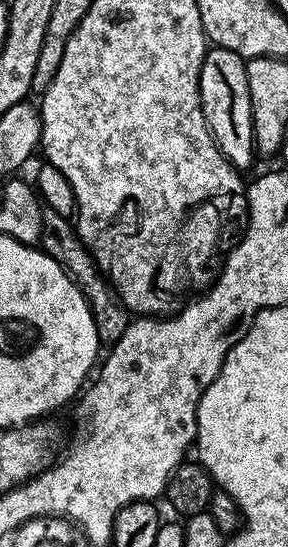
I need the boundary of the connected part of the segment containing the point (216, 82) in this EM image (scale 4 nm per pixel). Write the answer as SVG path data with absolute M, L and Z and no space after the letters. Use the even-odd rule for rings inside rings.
M207 48L204 63L200 67L198 86L204 119L208 123L214 142L218 144L218 150L229 159L235 169L246 171L246 168L253 163L254 157L256 158L254 120L248 91L246 61L227 49Z

